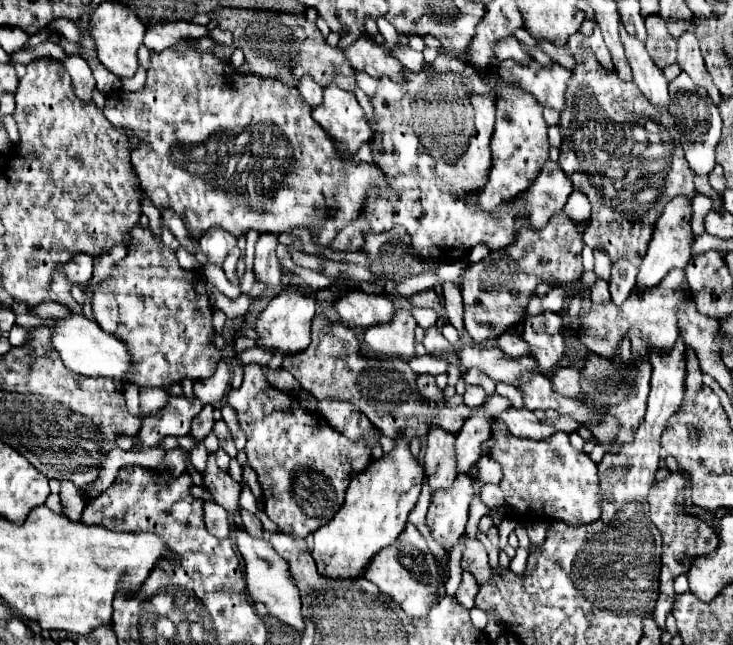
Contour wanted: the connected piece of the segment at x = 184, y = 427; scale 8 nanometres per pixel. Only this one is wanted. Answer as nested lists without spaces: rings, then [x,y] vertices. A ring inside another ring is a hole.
[[[170,396],[168,404],[154,416],[144,418],[140,428],[140,448],[156,446],[166,436],[186,436],[190,432],[190,422],[200,414],[204,404],[194,398],[186,400],[184,396]]]

